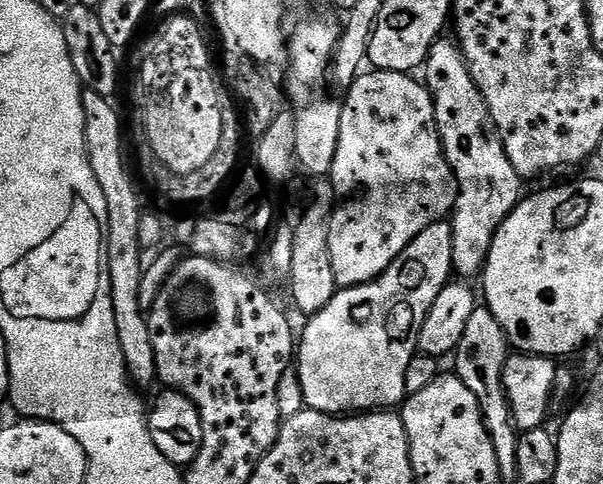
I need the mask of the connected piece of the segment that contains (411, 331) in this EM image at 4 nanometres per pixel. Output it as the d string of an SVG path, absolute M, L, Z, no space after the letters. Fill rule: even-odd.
M438 221L427 225L427 229L420 231L405 246L403 253L399 253L399 257L382 275L378 275L370 283L360 283L357 287L340 288L337 294L331 297L331 301L327 301L327 305L323 310L308 316L306 323L309 324L306 325L305 332L302 335L300 332L299 342L295 347L295 370L301 382L301 388L303 389L305 407L311 411L321 411L324 415L345 415L346 413L372 413L378 409L393 409L398 405L404 404L407 398L407 392L405 390L407 365L413 360L413 356L418 350L417 334L421 332L421 326L431 309L431 305L435 301L435 297L439 297L439 293L445 288L445 284L450 282L453 274L453 225L449 221Z

